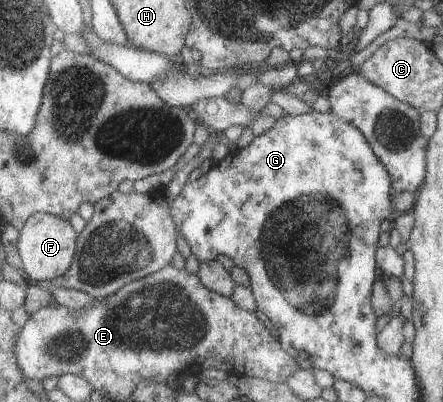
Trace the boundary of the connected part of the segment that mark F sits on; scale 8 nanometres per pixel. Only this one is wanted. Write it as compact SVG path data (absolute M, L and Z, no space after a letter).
M35 213L21 229L17 249L29 282L47 282L60 278L72 267L79 233L69 220L51 213Z

